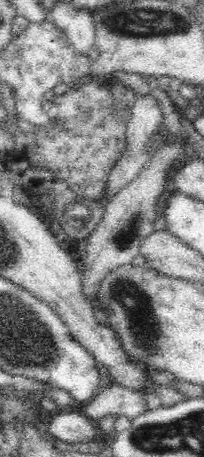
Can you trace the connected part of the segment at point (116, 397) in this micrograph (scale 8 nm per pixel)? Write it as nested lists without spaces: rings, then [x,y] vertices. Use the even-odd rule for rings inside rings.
[[[112,382],[108,388],[102,388],[92,402],[84,404],[82,414],[90,422],[98,422],[104,416],[126,416],[132,422],[148,410],[148,400],[142,390],[130,390],[120,386],[118,382]]]

